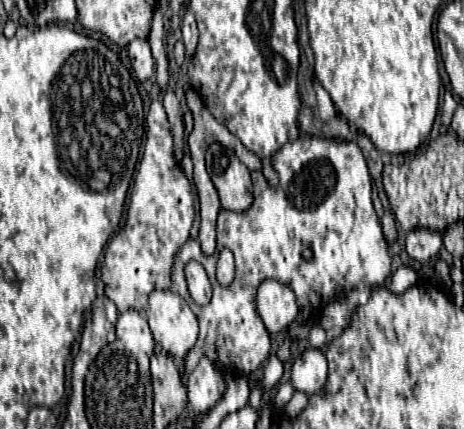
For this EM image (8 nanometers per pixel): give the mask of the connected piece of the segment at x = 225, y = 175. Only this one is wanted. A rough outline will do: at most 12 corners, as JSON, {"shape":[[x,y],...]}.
{"shape":[[213,143],[207,173],[223,209],[253,203],[249,169],[231,149]]}

